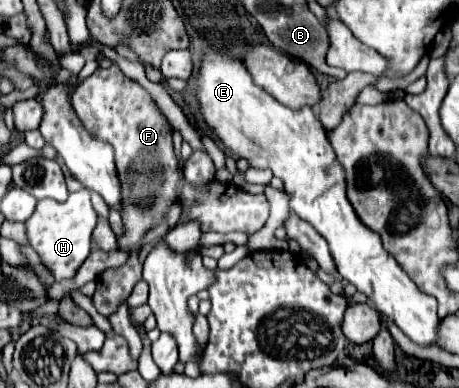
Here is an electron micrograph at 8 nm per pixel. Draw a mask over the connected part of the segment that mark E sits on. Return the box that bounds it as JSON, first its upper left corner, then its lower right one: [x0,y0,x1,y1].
[197,54,437,346]

